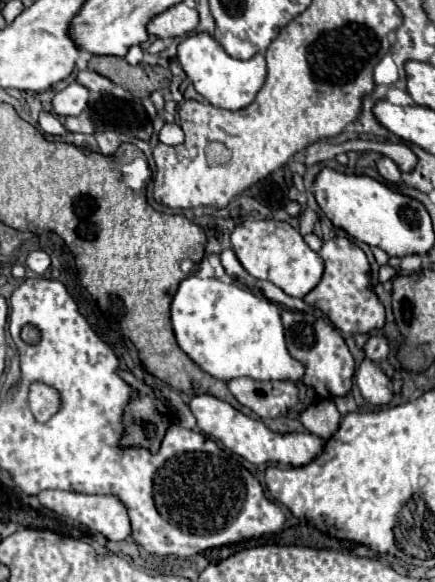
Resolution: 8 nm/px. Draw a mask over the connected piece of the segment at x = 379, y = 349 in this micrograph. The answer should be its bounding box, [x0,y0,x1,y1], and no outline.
[365,335,389,365]

